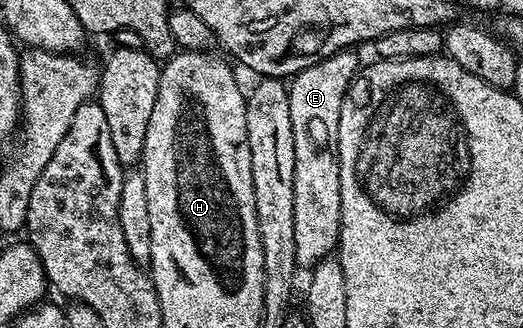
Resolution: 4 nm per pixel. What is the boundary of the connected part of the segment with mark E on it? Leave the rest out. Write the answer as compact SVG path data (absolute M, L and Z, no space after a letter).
M352 50L335 52L297 72L288 84L294 126L294 246L296 262L308 270L337 251L342 222L342 182L338 162L338 118L348 87L362 61Z

